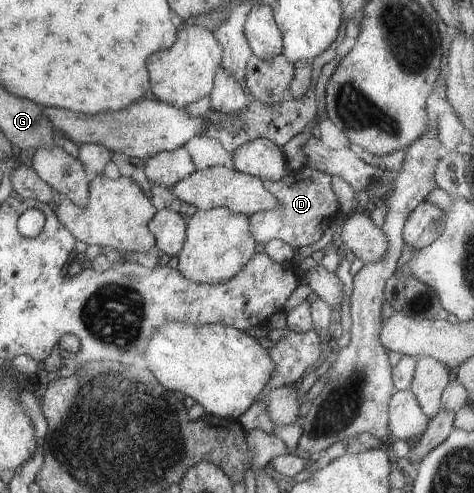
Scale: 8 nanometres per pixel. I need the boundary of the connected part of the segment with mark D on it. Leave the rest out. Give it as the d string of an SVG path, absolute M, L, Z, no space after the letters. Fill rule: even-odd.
M304 165L298 170L291 171L285 178L275 182L262 180L262 183L279 201L279 207L248 217L250 233L256 243L264 245L270 239L280 239L296 250L318 241L323 231L333 223L338 202L331 188L331 175Z

